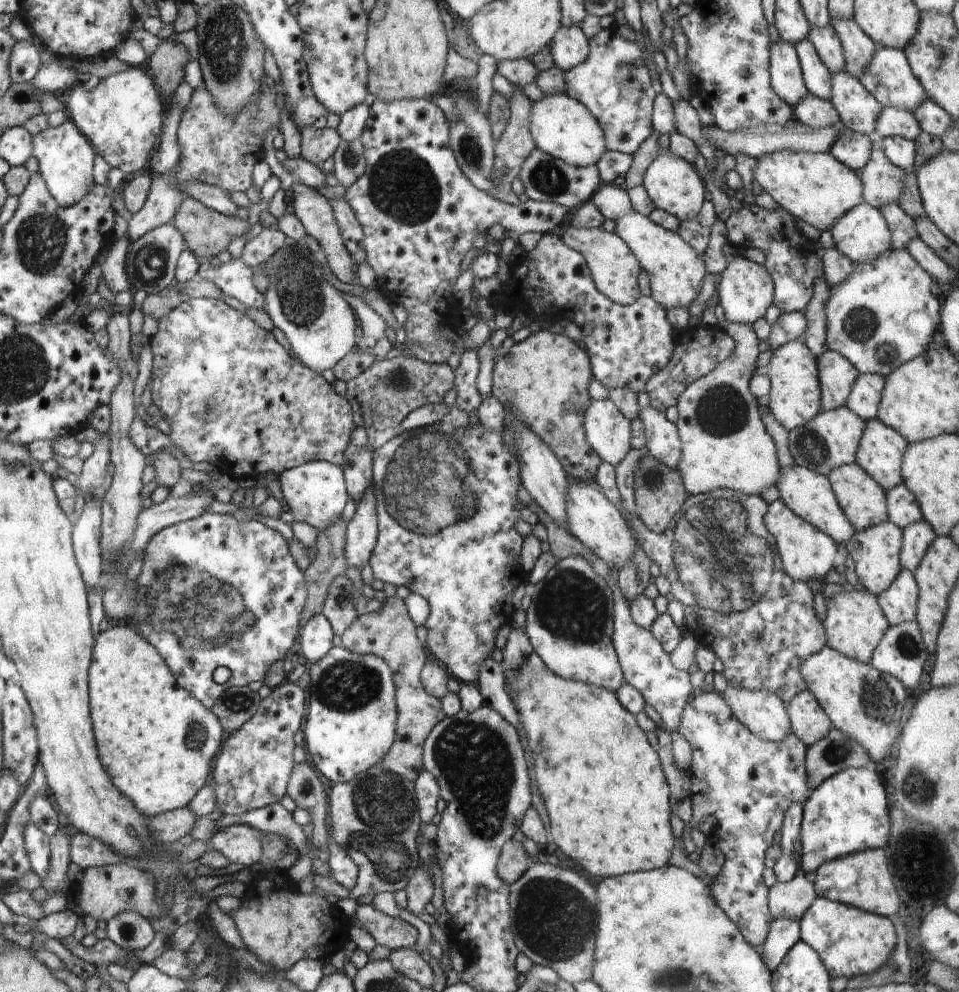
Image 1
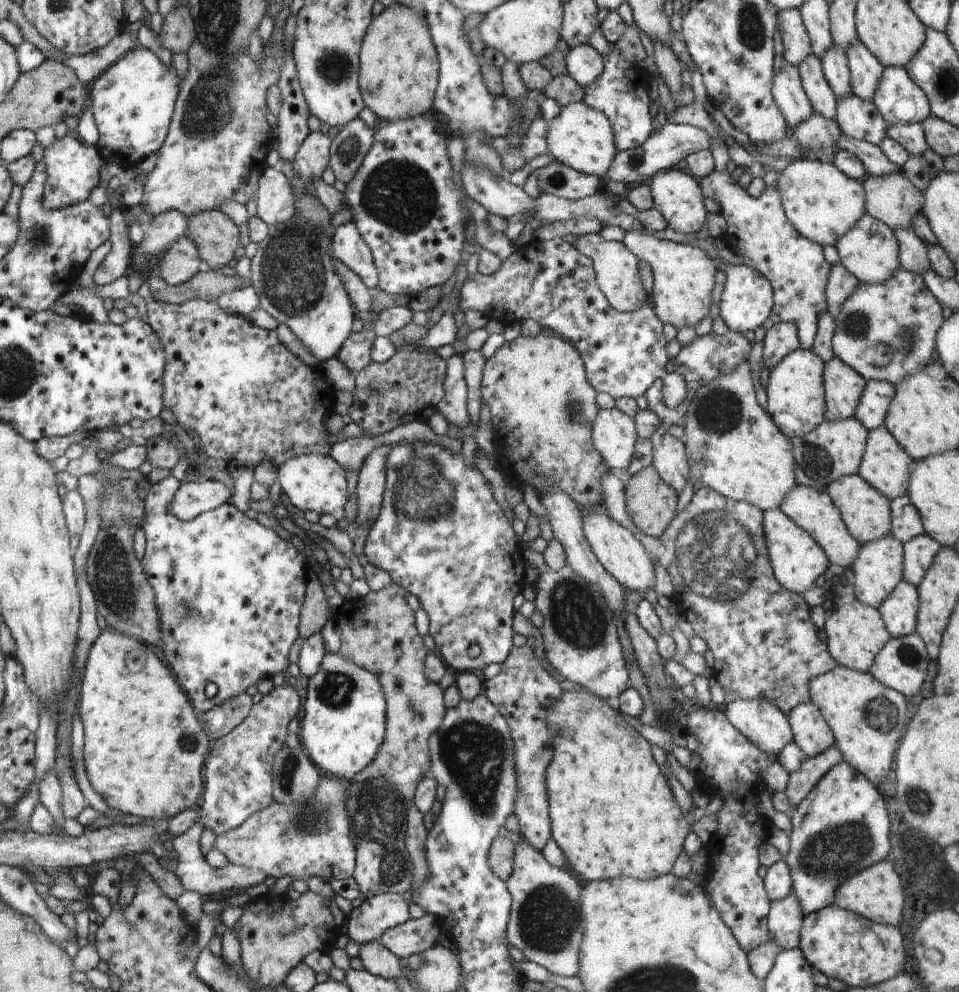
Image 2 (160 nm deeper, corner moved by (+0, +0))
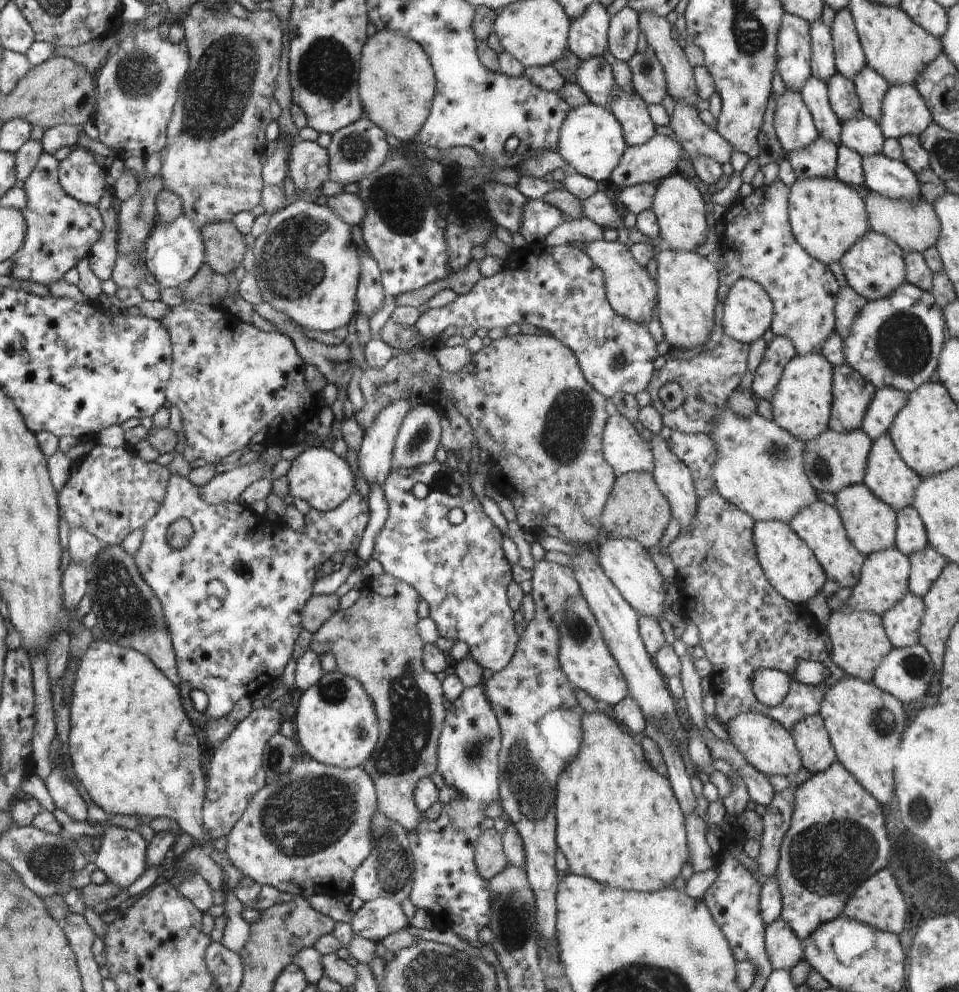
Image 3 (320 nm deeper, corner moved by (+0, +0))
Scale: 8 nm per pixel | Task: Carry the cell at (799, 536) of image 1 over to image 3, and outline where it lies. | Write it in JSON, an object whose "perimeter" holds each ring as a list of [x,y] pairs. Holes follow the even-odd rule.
{"perimeter":[[[756,521],[753,541],[758,562],[774,590],[794,604],[807,604],[827,581],[825,572],[808,545],[792,530],[788,523],[780,521]]]}

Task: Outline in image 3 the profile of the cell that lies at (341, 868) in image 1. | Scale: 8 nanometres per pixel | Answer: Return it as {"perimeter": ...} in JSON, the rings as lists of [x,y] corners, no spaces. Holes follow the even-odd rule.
{"perimeter":[[[308,755],[293,758],[287,773],[266,784],[254,794],[248,808],[233,826],[224,851],[232,864],[259,885],[275,886],[305,899],[314,894],[328,894],[332,878],[332,894],[350,888],[352,874],[360,868],[374,849],[373,818],[380,804],[376,783],[363,767],[349,769],[320,763]]]}

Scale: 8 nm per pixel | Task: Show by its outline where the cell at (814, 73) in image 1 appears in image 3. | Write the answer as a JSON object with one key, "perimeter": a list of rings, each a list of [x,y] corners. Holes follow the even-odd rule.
{"perimeter":[[[811,76],[799,93],[812,115],[819,136],[840,146],[842,122],[831,107],[827,84]]]}

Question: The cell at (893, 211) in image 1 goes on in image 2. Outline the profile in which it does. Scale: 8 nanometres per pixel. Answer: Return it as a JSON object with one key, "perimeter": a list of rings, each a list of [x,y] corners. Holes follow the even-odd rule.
{"perimeter":[[[897,226],[895,235],[899,244],[899,261],[901,267],[908,272],[922,275],[931,268],[927,255],[927,246],[916,236],[916,233],[907,228]]]}

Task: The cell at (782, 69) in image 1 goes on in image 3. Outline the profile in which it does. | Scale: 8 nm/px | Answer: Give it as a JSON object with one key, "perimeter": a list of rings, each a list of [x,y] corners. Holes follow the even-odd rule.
{"perimeter":[[[786,90],[776,101],[774,130],[783,152],[801,151],[819,139],[812,115],[798,91]]]}

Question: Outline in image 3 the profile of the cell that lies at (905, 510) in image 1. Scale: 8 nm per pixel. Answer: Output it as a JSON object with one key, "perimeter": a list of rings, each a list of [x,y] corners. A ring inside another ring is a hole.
{"perimeter":[[[912,505],[899,510],[896,513],[896,518],[895,546],[902,554],[909,557],[929,545],[924,523]]]}

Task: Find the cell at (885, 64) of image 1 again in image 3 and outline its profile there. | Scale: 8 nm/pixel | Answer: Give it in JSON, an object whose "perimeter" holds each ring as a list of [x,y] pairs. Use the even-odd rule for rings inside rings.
{"perimeter":[[[896,85],[884,97],[879,122],[885,137],[899,139],[924,132],[933,118],[917,87]]]}

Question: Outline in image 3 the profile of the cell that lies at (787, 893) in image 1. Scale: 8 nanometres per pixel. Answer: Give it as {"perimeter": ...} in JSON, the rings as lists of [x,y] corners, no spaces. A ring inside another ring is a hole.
{"perimeter":[[[781,918],[765,928],[765,947],[772,970],[790,970],[803,960],[803,943]]]}

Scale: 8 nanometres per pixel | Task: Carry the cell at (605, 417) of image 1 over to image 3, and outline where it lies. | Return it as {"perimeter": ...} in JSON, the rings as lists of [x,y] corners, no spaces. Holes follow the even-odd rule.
{"perimeter":[[[620,413],[607,417],[603,430],[602,450],[615,476],[626,473],[650,473],[654,470],[651,444]]]}

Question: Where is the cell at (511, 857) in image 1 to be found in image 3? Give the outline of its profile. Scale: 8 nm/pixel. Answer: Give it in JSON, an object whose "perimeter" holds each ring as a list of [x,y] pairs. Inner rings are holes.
{"perimeter":[[[494,827],[481,832],[476,844],[476,865],[478,874],[489,881],[505,869],[507,858],[501,841],[501,833]]]}

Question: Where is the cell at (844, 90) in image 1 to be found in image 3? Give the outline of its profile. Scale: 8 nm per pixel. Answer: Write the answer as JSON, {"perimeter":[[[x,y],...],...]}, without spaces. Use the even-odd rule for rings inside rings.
{"perimeter":[[[860,113],[856,118],[841,123],[841,144],[855,150],[861,157],[882,154],[885,141],[880,124],[870,117]]]}

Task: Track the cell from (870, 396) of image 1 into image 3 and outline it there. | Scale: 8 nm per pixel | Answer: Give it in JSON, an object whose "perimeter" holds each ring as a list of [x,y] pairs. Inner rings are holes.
{"perimeter":[[[892,387],[876,389],[873,401],[867,408],[861,429],[875,441],[889,432],[893,420],[908,402],[909,393]]]}

